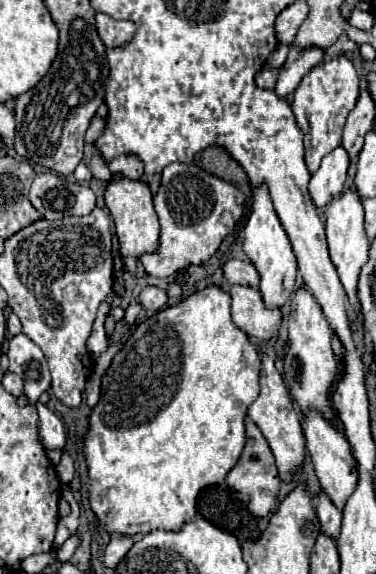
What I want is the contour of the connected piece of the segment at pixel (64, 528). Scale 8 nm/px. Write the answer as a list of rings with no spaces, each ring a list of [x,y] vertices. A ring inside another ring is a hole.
[[[68,484],[61,490],[62,496],[71,506],[71,513],[68,516],[60,517],[57,525],[57,531],[51,551],[61,547],[65,541],[74,533],[79,525],[80,508],[73,492]]]

